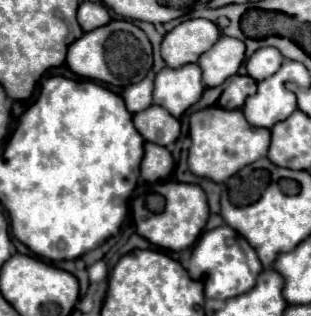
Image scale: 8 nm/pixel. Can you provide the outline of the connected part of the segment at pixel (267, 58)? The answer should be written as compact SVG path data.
M266 46L266 48L260 48L256 50L248 62L246 62L246 70L248 70L248 76L252 76L254 80L264 80L268 76L272 76L280 64L282 64L282 54L278 52L278 48L274 46Z

